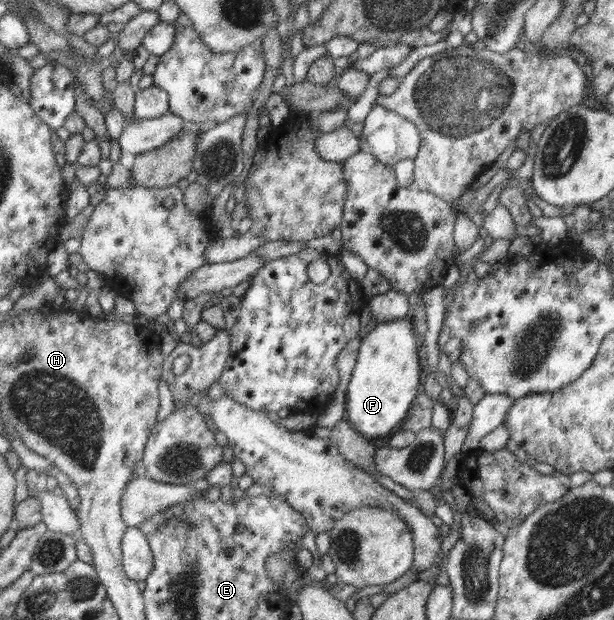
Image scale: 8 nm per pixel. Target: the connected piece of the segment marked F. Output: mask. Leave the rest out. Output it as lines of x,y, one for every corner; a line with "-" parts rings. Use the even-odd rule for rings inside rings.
409,317
377,323
362,337
345,406
348,422
368,439
385,436
393,428
399,428
414,398
422,391
419,375
424,364
420,339

